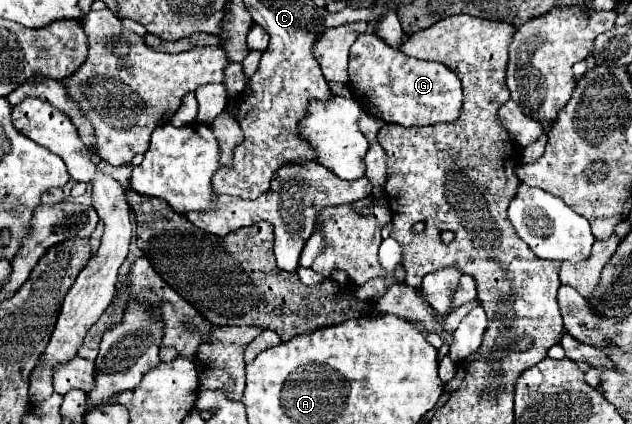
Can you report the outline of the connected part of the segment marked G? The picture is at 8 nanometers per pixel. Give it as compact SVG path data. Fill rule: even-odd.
M364 32L350 48L348 88L364 112L400 126L432 126L454 122L462 112L462 88L458 76L440 62L408 58L388 48L372 32Z

